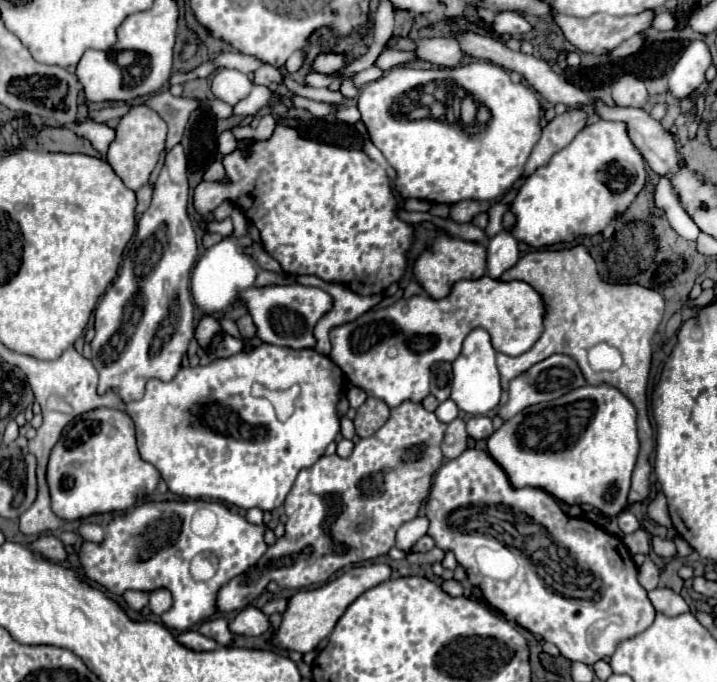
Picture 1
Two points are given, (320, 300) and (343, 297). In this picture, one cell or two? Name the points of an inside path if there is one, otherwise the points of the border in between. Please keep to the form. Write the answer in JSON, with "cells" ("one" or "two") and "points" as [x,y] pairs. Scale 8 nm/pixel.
{"cells":"two","points":[[294,281],[305,286],[317,286],[317,288],[329,293],[333,299],[332,309],[318,321],[314,329],[314,335],[317,339],[314,348]]}

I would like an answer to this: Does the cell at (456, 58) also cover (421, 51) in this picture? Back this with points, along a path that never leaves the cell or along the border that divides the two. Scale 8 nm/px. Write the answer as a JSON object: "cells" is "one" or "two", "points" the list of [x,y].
{"cells":"one","points":[[439,49]]}

